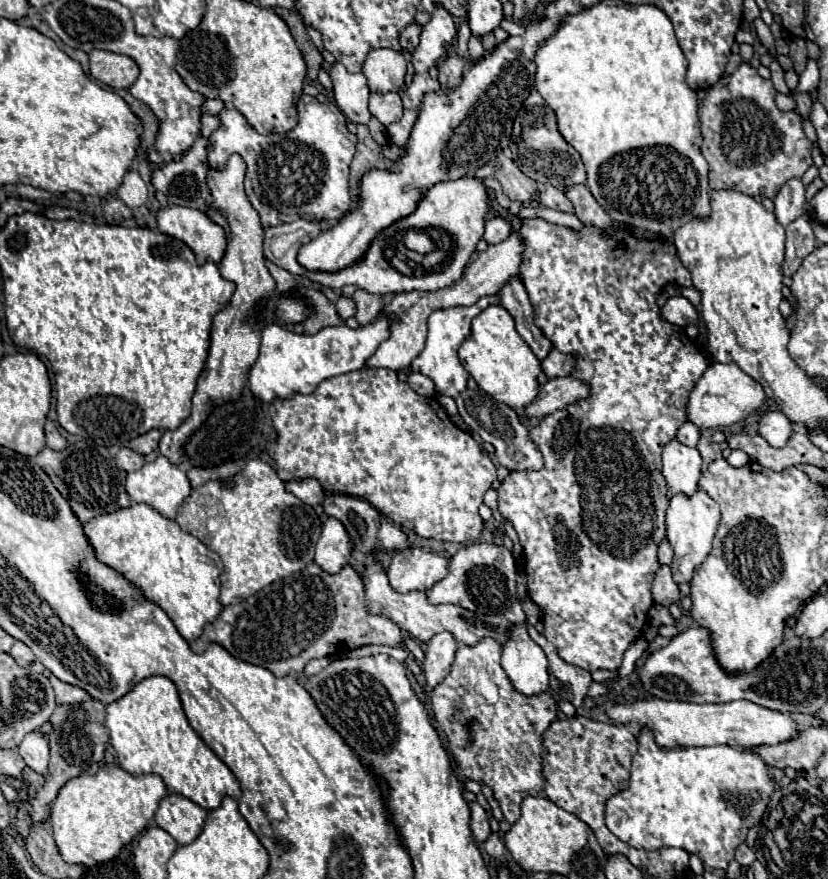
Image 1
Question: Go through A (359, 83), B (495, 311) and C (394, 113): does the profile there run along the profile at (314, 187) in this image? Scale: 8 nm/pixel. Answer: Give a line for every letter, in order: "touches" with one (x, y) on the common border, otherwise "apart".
A: touches (340, 109)
B: apart
C: apart

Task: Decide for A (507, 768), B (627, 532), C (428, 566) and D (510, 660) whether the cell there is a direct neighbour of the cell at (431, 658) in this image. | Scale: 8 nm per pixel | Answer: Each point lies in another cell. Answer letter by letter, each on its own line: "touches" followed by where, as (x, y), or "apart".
A: touches (449, 670)
B: apart
C: apart
D: apart

